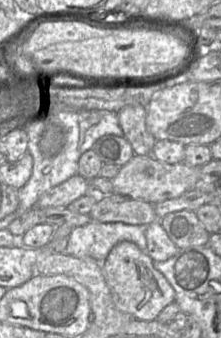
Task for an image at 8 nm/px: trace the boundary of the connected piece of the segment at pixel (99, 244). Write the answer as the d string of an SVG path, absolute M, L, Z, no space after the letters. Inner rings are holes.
M91 220L86 225L74 227L72 229L71 233L67 237L68 244L67 244L65 253L61 253L61 254L66 254L66 255L70 255L78 258L91 257L98 262L103 262L108 256L111 249L116 244L122 241L132 242L135 245L137 245L141 251L147 253L146 229L147 229L147 226L142 226L142 225L129 225L121 222L101 223L98 221Z

